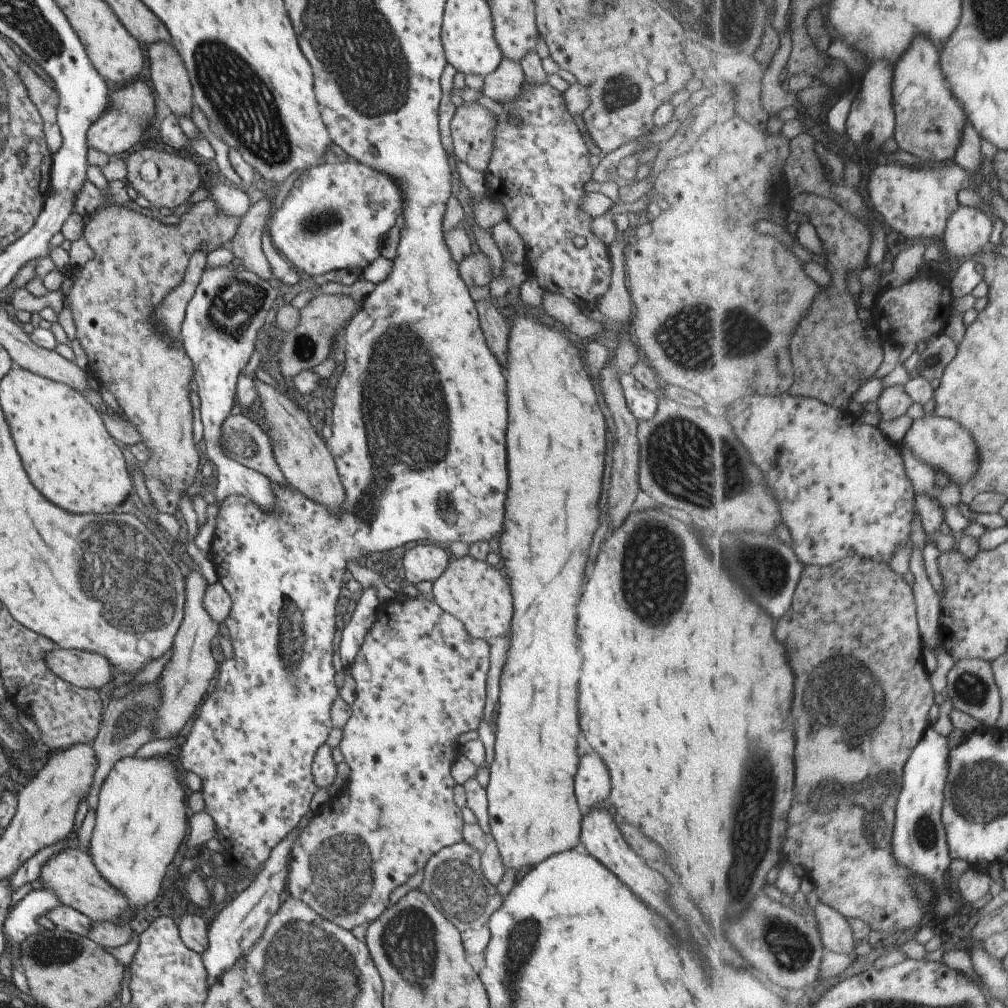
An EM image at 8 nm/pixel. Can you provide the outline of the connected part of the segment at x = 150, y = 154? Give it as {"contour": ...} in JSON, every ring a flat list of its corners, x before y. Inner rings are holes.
{"contour":[[142,146,141,150,130,154,126,159,128,179,144,195,151,206,160,209,176,208,188,202,188,198,198,190,201,174,198,166,180,154,172,154,166,150,155,150,154,146]]}

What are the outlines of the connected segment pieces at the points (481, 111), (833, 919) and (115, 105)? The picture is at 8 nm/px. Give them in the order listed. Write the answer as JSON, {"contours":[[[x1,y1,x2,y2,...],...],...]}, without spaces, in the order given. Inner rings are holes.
{"contours":[[[464,103,456,108,450,124,454,156,477,172,485,173,492,150,498,117,485,106]],[[819,901,811,914,822,934,827,952,849,953,853,958,859,958,854,952,856,938,853,938,854,930,848,922,848,918,826,904]],[[132,81,124,84,120,90,110,94,110,110,104,112,86,132,86,146,105,153,109,158,119,156,132,150,143,139,144,128,150,126,154,118,154,94,146,82]]]}

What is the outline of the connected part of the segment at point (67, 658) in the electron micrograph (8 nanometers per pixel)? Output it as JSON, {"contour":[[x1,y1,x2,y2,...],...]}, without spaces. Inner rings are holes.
{"contour":[[54,648,46,654,46,666,58,678,81,688,98,690,114,677,114,668,106,656,83,650]]}

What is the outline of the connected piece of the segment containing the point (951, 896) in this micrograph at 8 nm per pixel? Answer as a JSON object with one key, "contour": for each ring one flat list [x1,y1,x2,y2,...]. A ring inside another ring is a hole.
{"contour":[[930,727,925,738,914,750,910,764,906,768,906,788,903,789,898,804,898,822,894,832,894,856,916,876,930,880,938,894,938,916,956,918,962,912,962,902,958,900,957,888,950,886,946,874,950,872,953,857,950,854,949,837,944,823,946,808,946,786,950,776,950,744,948,736,936,732]]}

